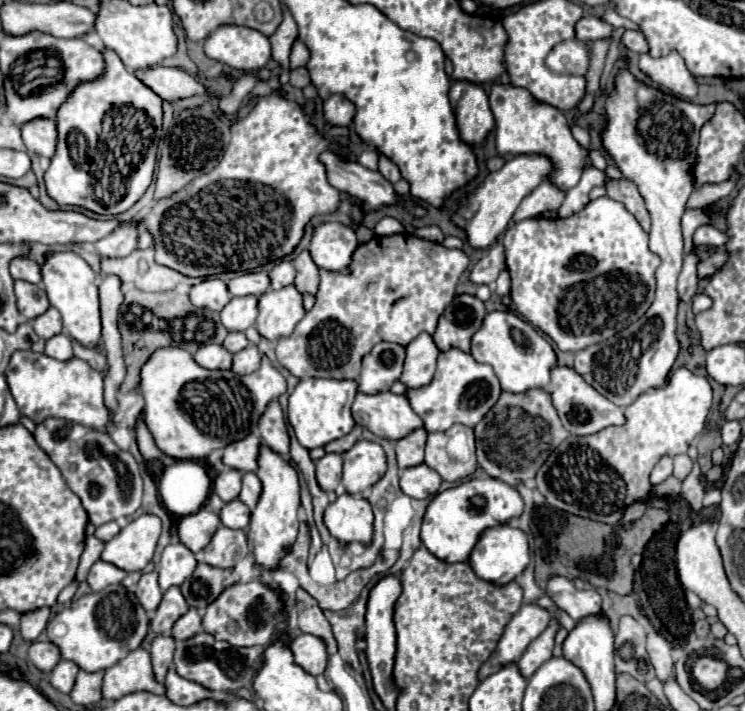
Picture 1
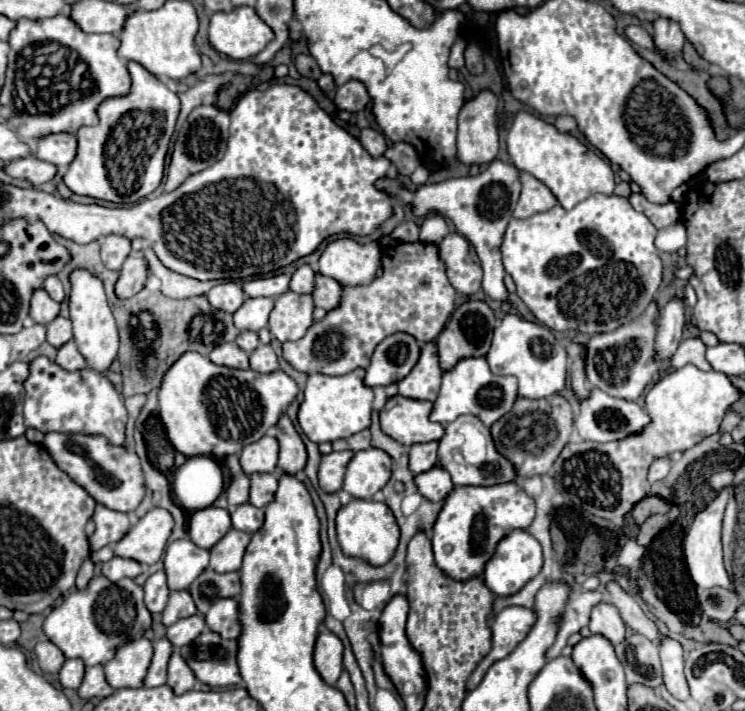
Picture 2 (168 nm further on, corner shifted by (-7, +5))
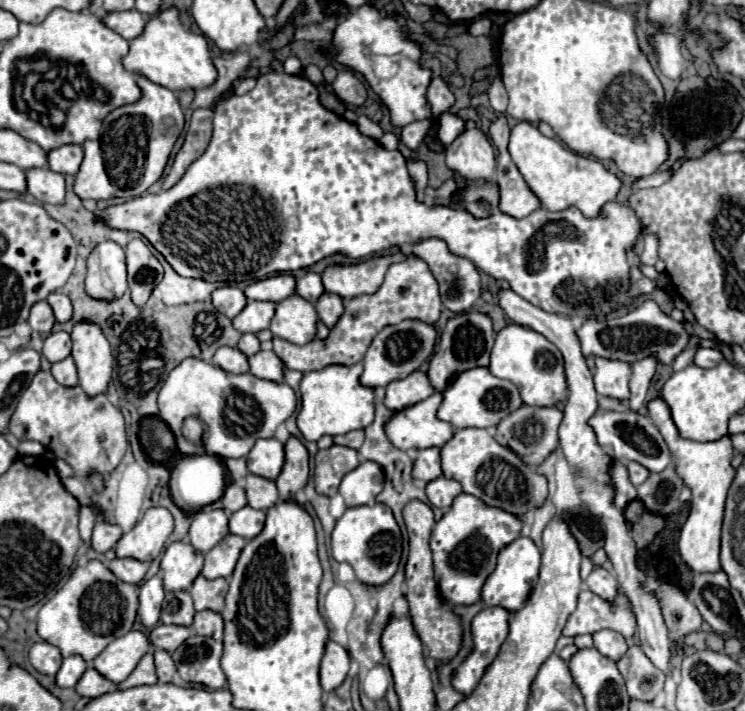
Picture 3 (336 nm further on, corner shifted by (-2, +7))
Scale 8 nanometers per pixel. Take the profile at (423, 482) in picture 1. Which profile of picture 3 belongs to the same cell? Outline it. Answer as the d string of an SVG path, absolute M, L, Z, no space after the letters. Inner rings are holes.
M440 477L440 479L426 485L426 495L428 495L430 503L440 509L448 509L452 505L454 497L458 497L460 493L462 493L460 483L446 479L446 477Z

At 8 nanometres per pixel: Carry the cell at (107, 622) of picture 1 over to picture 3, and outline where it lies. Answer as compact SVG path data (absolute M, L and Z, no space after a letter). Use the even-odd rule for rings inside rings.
M92 559L86 565L78 565L64 587L42 605L38 611L38 635L56 645L62 657L82 655L90 663L108 643L132 629L136 611L136 587L120 581L102 561Z

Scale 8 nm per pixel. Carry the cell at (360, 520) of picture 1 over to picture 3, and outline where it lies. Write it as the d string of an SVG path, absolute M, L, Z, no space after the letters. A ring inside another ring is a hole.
M374 503L374 505L350 507L336 521L336 527L332 531L332 557L338 563L344 561L352 565L356 579L362 585L380 587L388 583L400 565L400 555L402 555L402 535L388 505Z

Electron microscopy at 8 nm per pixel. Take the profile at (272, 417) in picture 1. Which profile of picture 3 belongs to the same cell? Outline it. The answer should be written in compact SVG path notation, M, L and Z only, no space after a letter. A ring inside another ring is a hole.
M290 437L286 443L286 463L276 479L280 499L282 501L294 499L294 495L300 489L304 489L306 483L308 483L308 451L296 437Z

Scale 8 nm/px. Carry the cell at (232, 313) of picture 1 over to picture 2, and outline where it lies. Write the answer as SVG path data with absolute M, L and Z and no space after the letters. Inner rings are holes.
M247 299L235 313L233 313L233 323L239 327L239 331L259 331L267 327L269 313L273 309L275 299Z

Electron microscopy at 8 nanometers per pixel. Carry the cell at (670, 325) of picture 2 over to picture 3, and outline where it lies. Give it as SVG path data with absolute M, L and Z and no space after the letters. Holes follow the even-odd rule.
M646 357L644 361L638 361L632 365L632 377L630 377L630 401L628 401L628 409L630 411L640 411L644 401L646 401L646 393L648 387L654 379L656 373L656 359L654 357Z

